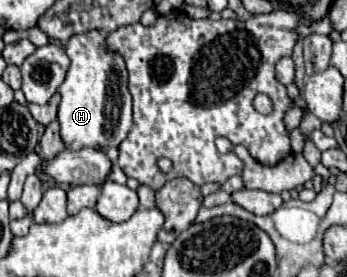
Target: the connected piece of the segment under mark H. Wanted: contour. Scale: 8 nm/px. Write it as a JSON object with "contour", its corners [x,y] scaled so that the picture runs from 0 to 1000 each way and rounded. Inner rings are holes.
{"contour":[[[259,112],[242,126],[207,126],[190,155],[190,199],[202,206],[202,249],[173,307],[173,487],[190,538],[236,531],[340,531],[380,458],[380,343],[369,329],[369,249],[346,191],[305,177],[305,134],[294,112]]]}

